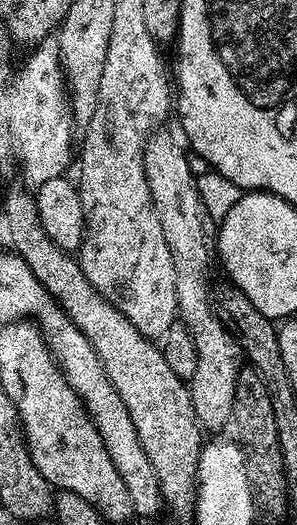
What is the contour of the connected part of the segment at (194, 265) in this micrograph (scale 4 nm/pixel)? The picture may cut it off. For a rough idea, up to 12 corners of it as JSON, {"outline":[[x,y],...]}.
{"outline":[[150,131],[147,186],[197,347],[187,382],[202,429],[233,419],[241,341],[205,285],[218,221],[169,132]]}

